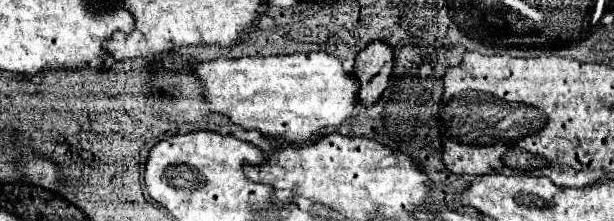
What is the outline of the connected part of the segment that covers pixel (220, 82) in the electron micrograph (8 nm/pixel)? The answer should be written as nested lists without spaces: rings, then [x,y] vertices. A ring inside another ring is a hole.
[[[324,51],[278,55],[278,57],[240,57],[240,59],[214,59],[190,67],[202,87],[202,97],[212,113],[228,117],[244,129],[258,129],[264,135],[280,137],[294,143],[310,143],[326,129],[334,129],[358,111],[358,83],[352,73],[344,73],[342,61]]]

